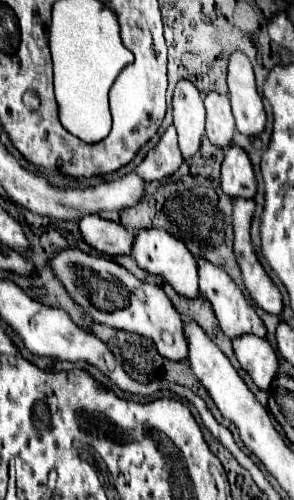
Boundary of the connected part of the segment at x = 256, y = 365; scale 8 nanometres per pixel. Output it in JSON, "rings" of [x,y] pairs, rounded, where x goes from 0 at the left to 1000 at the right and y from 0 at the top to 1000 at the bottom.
{"rings":[[[823,668],[796,680],[796,704],[816,732],[857,752],[864,768],[891,780],[918,780],[946,752],[946,704],[905,676],[864,668]]]}

